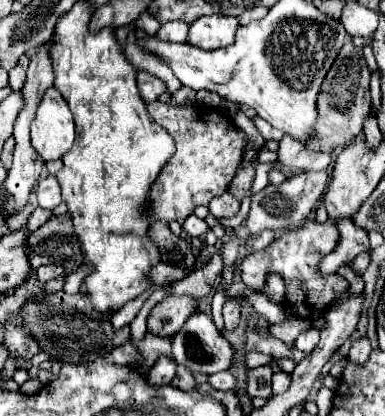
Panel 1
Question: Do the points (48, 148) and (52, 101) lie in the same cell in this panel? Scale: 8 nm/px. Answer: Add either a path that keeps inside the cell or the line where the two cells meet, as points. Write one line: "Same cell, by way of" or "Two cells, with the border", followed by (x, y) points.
Same cell, by way of (54, 125)

